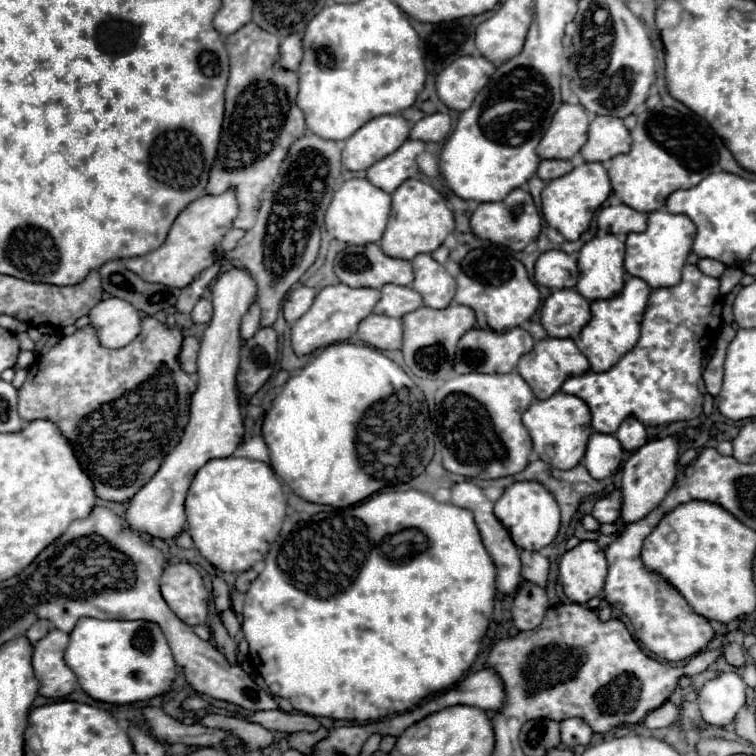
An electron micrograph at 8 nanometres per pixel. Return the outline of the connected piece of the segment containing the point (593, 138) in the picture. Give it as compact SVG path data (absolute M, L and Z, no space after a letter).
M597 116L589 124L589 140L581 148L585 162L607 162L631 148L631 136L621 118Z

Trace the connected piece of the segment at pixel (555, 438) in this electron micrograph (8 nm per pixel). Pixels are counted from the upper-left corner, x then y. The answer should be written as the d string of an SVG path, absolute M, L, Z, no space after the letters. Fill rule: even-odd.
M561 390L547 400L533 402L523 414L523 426L527 428L533 440L533 450L539 454L539 458L559 470L571 470L583 460L589 436L593 434L587 404L577 396L563 394Z

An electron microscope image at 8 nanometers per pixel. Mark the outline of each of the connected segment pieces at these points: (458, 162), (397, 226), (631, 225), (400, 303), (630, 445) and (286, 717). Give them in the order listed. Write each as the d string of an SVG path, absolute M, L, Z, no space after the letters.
M483 92L475 98L473 106L459 116L455 132L447 138L441 158L439 158L440 172L447 180L447 186L463 200L477 200L477 202L497 202L503 200L513 188L523 186L537 170L539 156L536 148L540 135L534 135L520 146L507 146L489 140L483 130L479 130L479 114L483 108Z
M411 178L405 180L392 194L389 222L379 244L387 256L413 260L417 254L435 252L453 232L453 226L453 212L449 210L447 200L433 186Z
M625 204L605 206L597 216L597 224L601 232L611 232L611 234L643 232L647 224L647 214L637 212Z
M385 284L381 288L381 300L375 306L375 314L385 314L393 318L403 318L405 314L417 310L423 306L421 294L413 292L407 286L395 286L395 284Z
M627 418L619 430L615 432L617 440L621 440L623 450L633 452L637 448L641 448L647 442L647 434L645 434L645 426L637 420L637 418Z
M273 710L273 712L253 712L247 716L249 722L255 722L255 724L261 724L263 728L269 728L269 730L279 730L279 732L285 732L285 734L291 734L291 732L299 732L299 730L317 730L319 728L319 722L317 718L313 716L307 716L307 714L287 714L283 710Z

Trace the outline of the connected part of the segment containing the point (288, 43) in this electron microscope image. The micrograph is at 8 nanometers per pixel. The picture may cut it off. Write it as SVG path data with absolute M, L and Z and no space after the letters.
M293 34L287 36L281 42L281 60L279 66L287 68L287 70L297 70L301 64L301 34Z

